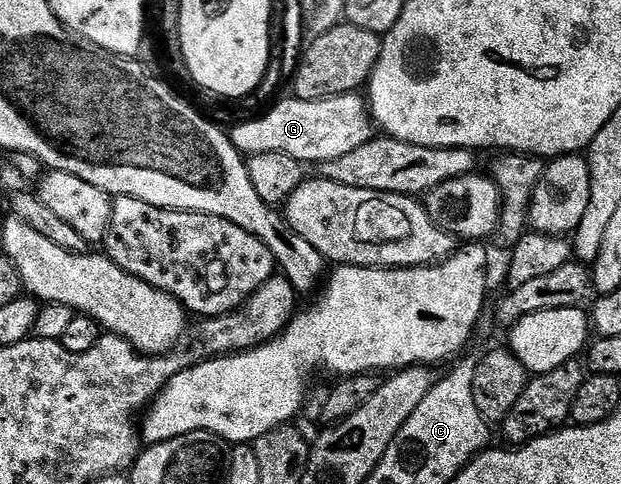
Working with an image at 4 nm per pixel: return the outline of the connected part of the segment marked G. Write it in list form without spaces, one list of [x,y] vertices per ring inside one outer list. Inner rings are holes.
[[[354,93],[314,103],[286,97],[278,107],[271,108],[262,119],[249,119],[231,131],[233,144],[245,157],[264,151],[274,151],[287,153],[307,165],[325,163],[336,155],[350,151],[355,145],[354,141],[364,140],[370,134],[371,111],[366,100],[361,100],[361,97],[360,94]]]

